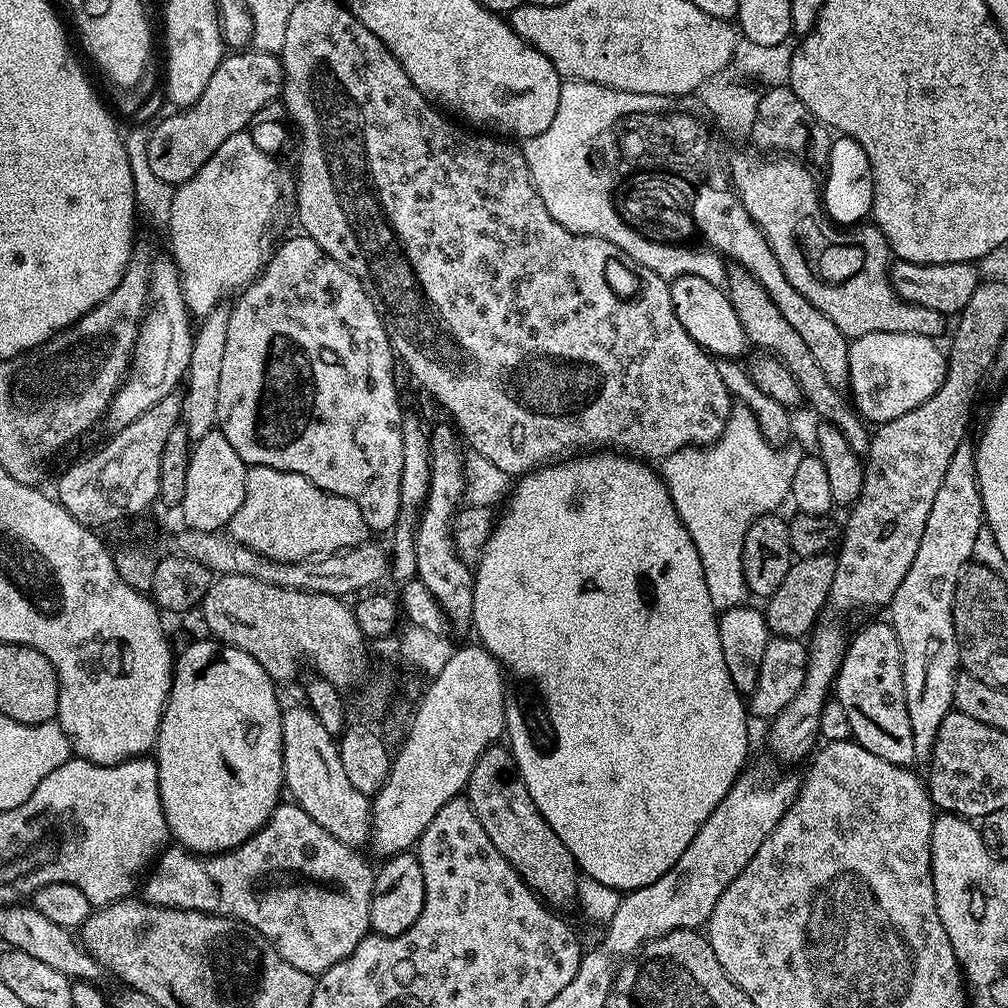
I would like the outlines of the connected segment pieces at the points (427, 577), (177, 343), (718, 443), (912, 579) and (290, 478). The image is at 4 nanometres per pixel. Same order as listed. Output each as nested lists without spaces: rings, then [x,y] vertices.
[[[451,423],[440,424],[430,432],[432,441],[432,469],[430,470],[430,490],[416,521],[417,572],[415,579],[430,590],[442,606],[451,631],[464,632],[472,628],[472,603],[474,602],[474,572],[469,564],[462,562],[456,553],[456,541],[452,539],[452,521],[464,500],[464,461],[460,456],[461,439]]]
[[[153,259],[148,295],[150,299],[144,319],[140,321],[136,351],[132,354],[132,367],[129,368],[124,383],[114,394],[112,405],[106,413],[106,424],[109,424],[112,432],[130,426],[130,422],[134,422],[138,414],[146,414],[146,410],[150,410],[154,402],[162,402],[162,398],[173,395],[188,374],[194,324],[191,324],[193,321],[184,301],[180,271],[176,268],[175,260]]]
[[[742,403],[733,407],[730,418],[715,442],[707,446],[683,448],[670,454],[659,465],[658,471],[663,479],[670,498],[674,502],[674,510],[678,510],[678,518],[686,526],[694,546],[698,550],[698,558],[702,562],[702,570],[706,578],[706,590],[710,590],[710,602],[718,610],[736,608],[749,599],[748,583],[744,577],[742,566],[742,550],[744,535],[759,516],[775,513],[776,508],[792,495],[792,479],[794,470],[798,470],[801,449],[793,446],[777,446],[768,441],[760,432],[754,414]]]
[[[965,442],[958,446],[958,450],[954,450],[954,458],[950,458],[950,466],[946,466],[942,486],[938,486],[934,506],[930,506],[930,518],[926,518],[926,530],[922,530],[922,542],[918,542],[918,554],[914,554],[914,562],[910,562],[910,570],[906,570],[906,578],[902,578],[902,586],[898,586],[890,605],[890,623],[898,634],[902,650],[906,714],[910,714],[910,730],[914,738],[917,765],[927,765],[931,761],[939,727],[948,713],[953,711],[954,682],[962,668],[960,647],[952,621],[954,590],[958,586],[958,574],[973,559],[972,551],[976,548],[976,539],[980,536],[980,528],[982,532],[985,524],[982,494],[976,477],[976,453],[971,443]]]
[[[270,466],[249,467],[246,478],[246,498],[238,506],[238,514],[228,524],[227,531],[238,542],[250,546],[258,554],[278,562],[298,562],[312,556],[329,556],[332,552],[343,552],[346,548],[356,548],[369,539],[370,533],[362,518],[362,510],[338,494],[330,494],[314,482],[302,478],[302,474],[274,470]]]

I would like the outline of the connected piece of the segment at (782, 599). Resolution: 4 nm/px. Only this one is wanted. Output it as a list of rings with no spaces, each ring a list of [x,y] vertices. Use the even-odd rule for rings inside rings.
[[[828,552],[793,559],[790,574],[782,578],[782,586],[778,586],[778,590],[774,590],[774,594],[766,600],[769,633],[772,636],[807,637],[828,607],[828,595],[834,586],[835,573],[836,556]]]

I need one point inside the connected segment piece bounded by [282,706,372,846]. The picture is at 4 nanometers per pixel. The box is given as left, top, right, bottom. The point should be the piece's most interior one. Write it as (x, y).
(313, 773)

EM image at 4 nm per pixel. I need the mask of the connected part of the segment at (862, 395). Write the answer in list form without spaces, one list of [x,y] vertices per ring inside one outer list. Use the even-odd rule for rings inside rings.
[[[866,334],[865,336],[857,336],[851,341],[848,348],[848,353],[850,354],[850,374],[849,378],[849,391],[852,392],[852,402],[855,406],[857,412],[861,417],[873,425],[879,426],[887,422],[888,420],[893,420],[894,418],[902,418],[902,414],[906,414],[910,410],[914,410],[918,406],[922,406],[922,402],[926,402],[933,396],[933,394],[944,385],[944,375],[948,373],[948,361],[946,359],[945,349],[939,348],[937,341],[931,336],[919,336],[918,334]]]

